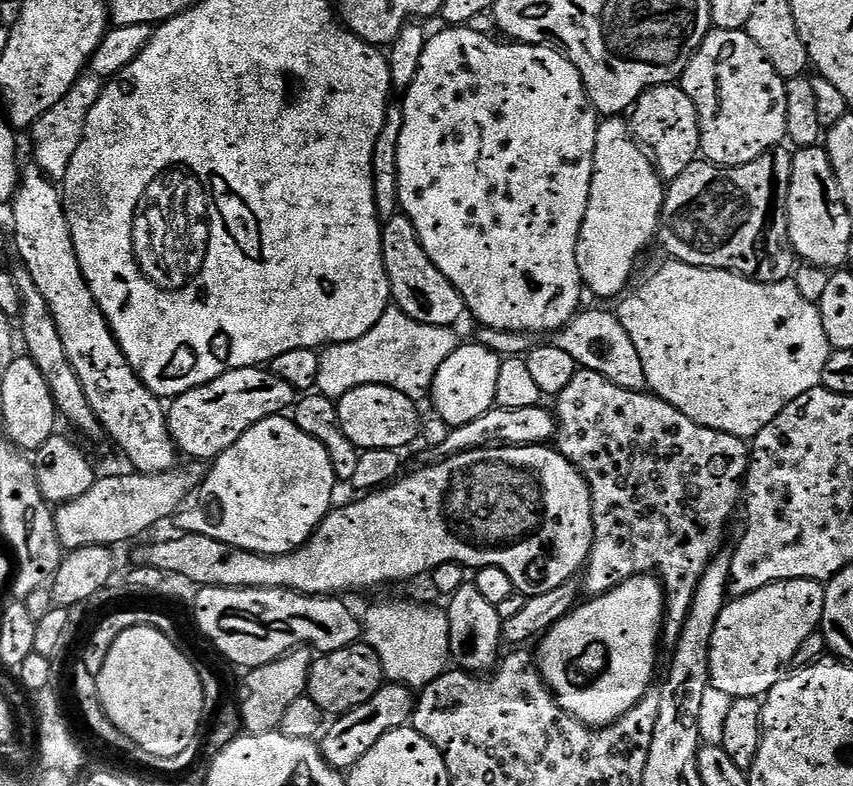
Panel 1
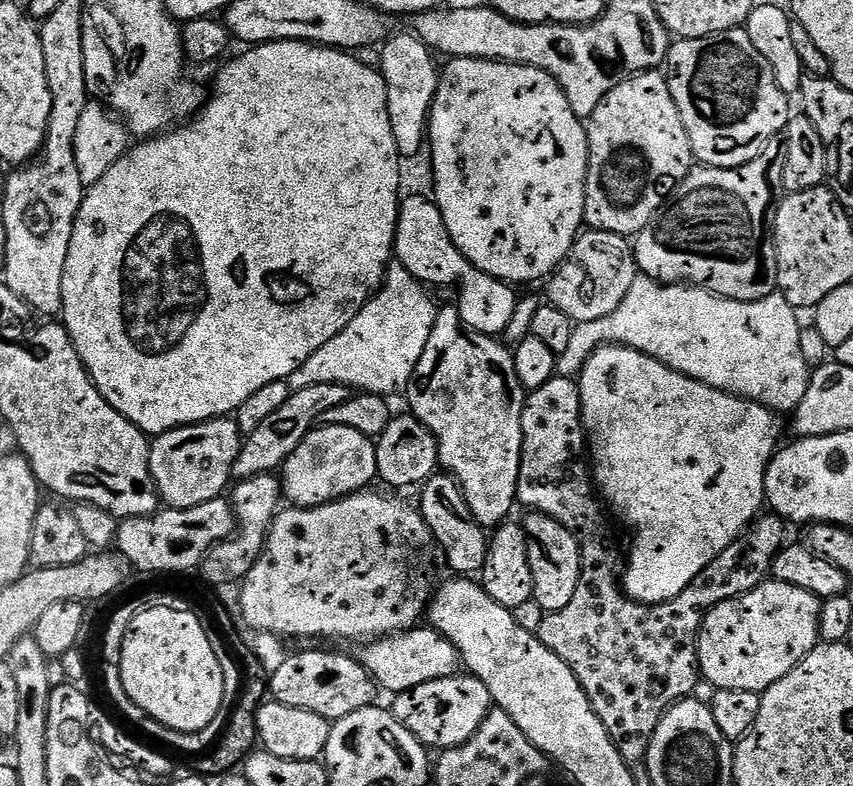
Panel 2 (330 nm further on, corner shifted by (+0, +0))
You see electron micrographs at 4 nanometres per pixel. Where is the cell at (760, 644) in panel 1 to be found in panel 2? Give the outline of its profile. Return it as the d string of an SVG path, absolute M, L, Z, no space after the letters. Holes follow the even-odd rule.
M768 578L754 590L707 609L698 645L703 679L718 690L729 688L763 694L821 643L821 603L821 597L804 588Z

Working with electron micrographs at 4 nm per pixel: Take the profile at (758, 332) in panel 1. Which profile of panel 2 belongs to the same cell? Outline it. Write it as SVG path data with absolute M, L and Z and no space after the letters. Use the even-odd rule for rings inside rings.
M638 278L625 300L612 314L592 322L576 324L566 350L558 354L556 370L561 376L579 377L584 363L599 348L603 348L605 344L623 344L626 348L637 348L647 356L652 356L704 384L721 388L724 392L732 392L736 396L745 396L748 400L756 400L767 408L781 413L784 411L786 414L802 402L810 379L810 367L803 358L802 347L799 346L802 324L801 321L796 321L796 316L797 309L792 307L783 294L773 294L754 302L742 302L717 296L707 288L661 284L658 280Z

